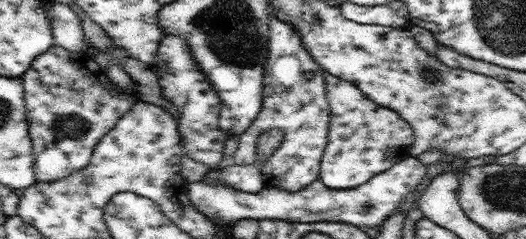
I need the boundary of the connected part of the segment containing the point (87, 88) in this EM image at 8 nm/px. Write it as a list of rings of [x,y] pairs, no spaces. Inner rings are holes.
[[[58,45],[51,46],[43,54],[39,54],[31,67],[22,74],[24,86],[24,101],[28,118],[28,134],[33,142],[35,153],[34,170],[39,181],[51,182],[77,171],[91,160],[91,155],[99,141],[124,114],[138,101],[133,93],[121,91],[93,57],[85,51],[70,52]]]

